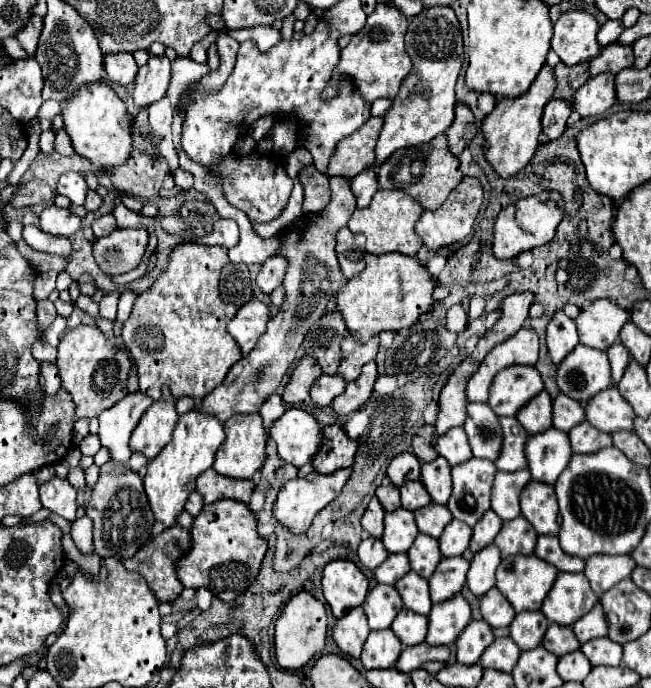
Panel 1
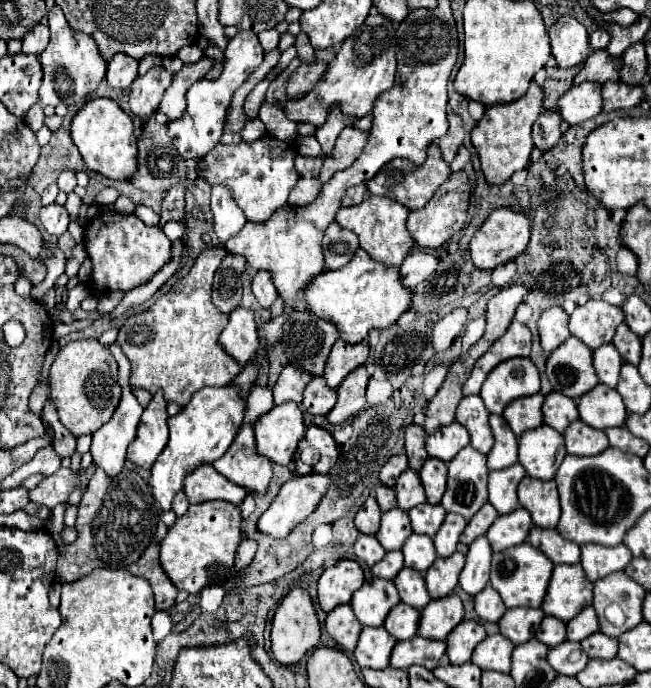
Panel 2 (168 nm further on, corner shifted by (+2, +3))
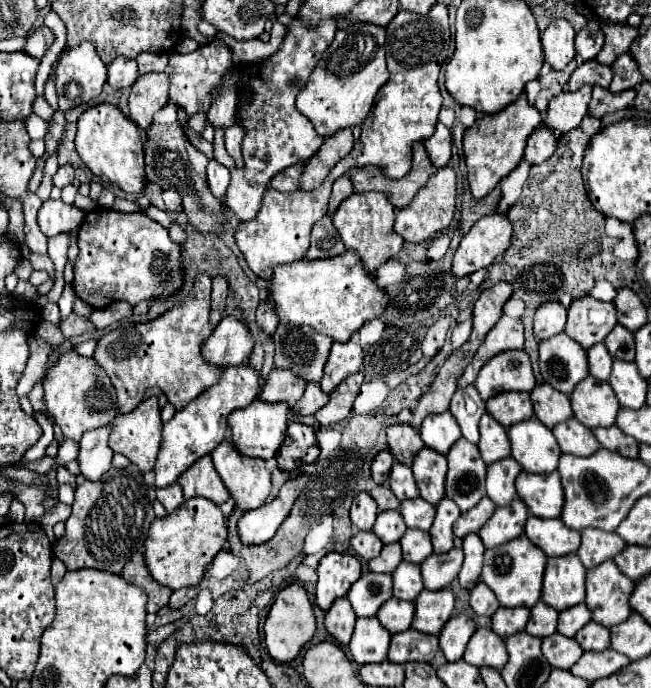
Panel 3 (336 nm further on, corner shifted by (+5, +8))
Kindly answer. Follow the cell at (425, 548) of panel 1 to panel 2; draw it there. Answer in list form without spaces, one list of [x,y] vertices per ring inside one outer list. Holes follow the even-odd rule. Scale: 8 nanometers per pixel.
[[[412,534],[402,546],[402,552],[406,566],[418,572],[426,572],[426,568],[430,568],[430,564],[434,564],[434,560],[438,558],[432,538],[422,534]]]

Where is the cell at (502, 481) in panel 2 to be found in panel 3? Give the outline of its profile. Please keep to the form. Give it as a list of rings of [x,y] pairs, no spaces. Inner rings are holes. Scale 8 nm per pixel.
[[[511,457],[495,461],[487,467],[487,497],[495,505],[505,507],[515,499],[515,477],[519,471],[519,463]]]

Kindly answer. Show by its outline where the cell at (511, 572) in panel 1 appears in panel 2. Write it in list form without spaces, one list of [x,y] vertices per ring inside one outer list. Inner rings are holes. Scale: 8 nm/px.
[[[524,542],[520,546],[494,554],[490,584],[500,594],[506,608],[518,608],[518,606],[540,608],[546,588],[548,588],[548,580],[552,576],[552,568],[554,568],[554,564],[550,564],[550,560],[546,560],[546,556],[542,556],[542,552],[538,552],[532,544]]]

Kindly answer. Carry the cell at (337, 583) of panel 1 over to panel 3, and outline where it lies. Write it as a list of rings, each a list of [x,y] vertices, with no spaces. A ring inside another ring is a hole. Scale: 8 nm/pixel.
[[[327,553],[319,561],[319,581],[317,581],[317,599],[319,609],[329,611],[335,599],[345,597],[349,587],[359,579],[361,565],[349,553]]]

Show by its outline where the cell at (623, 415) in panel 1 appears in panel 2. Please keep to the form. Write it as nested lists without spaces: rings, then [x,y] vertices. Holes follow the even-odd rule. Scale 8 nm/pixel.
[[[598,384],[590,392],[586,392],[578,400],[578,410],[580,418],[596,430],[624,426],[626,420],[626,408],[620,394],[606,384]]]

